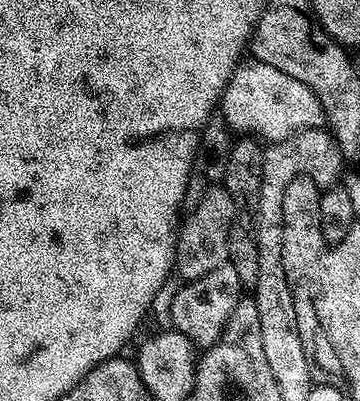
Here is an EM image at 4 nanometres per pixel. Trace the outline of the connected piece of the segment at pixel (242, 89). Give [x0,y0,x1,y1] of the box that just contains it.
[219,61,324,142]

